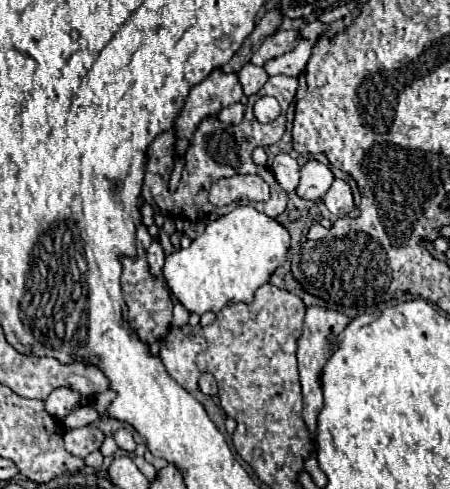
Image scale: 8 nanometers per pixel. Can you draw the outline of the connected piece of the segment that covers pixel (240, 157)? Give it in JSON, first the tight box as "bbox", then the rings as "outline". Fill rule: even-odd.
{"bbox":[141,75,297,221],"outline":[[[275,75],[275,77],[269,77],[267,83],[261,87],[259,93],[251,95],[251,105],[247,107],[247,113],[243,117],[243,121],[239,125],[223,125],[217,117],[207,117],[201,121],[201,125],[197,127],[197,131],[193,133],[191,141],[189,141],[189,147],[187,147],[187,153],[185,153],[185,165],[183,165],[183,173],[181,173],[181,183],[179,183],[179,189],[175,193],[169,191],[167,183],[169,183],[169,169],[167,169],[167,149],[161,149],[161,141],[159,137],[147,147],[147,165],[145,165],[145,181],[143,181],[143,191],[141,191],[141,197],[145,203],[157,207],[159,211],[167,213],[169,217],[185,217],[189,221],[201,221],[205,219],[209,213],[217,213],[217,215],[225,215],[229,213],[231,209],[225,207],[225,209],[217,209],[209,203],[207,199],[207,193],[209,193],[209,187],[213,181],[221,179],[221,177],[233,177],[235,173],[257,173],[261,175],[269,187],[271,187],[271,199],[267,203],[255,203],[257,211],[269,215],[269,217],[277,217],[285,211],[287,207],[287,193],[279,187],[279,183],[275,181],[273,173],[269,173],[267,167],[259,167],[251,161],[251,153],[255,147],[259,145],[273,145],[281,139],[281,135],[285,133],[285,113],[287,113],[287,107],[289,103],[293,101],[295,97],[295,91],[297,91],[297,79],[295,77],[287,77],[287,75]],[[261,95],[275,95],[275,99],[279,101],[281,105],[281,115],[263,125],[255,119],[253,115],[253,103],[261,97]]]}

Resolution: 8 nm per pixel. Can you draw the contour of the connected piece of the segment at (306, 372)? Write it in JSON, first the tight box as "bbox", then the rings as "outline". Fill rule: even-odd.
{"bbox":[297,307,349,435],"outline":[[[309,307],[305,313],[303,333],[297,341],[297,359],[299,359],[299,377],[301,377],[301,387],[303,387],[303,413],[301,415],[311,435],[315,435],[317,415],[319,415],[319,409],[323,409],[323,389],[321,389],[319,373],[323,373],[323,365],[327,363],[327,357],[335,353],[335,341],[339,333],[347,327],[347,323],[349,323],[347,315],[333,311],[333,309],[325,309],[325,307]]]}

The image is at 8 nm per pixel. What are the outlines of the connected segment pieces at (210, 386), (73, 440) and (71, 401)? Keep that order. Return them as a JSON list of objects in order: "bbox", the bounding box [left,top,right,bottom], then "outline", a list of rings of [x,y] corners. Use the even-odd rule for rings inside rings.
[{"bbox":[199,373,217,395],"outline":[[[201,373],[201,377],[199,377],[199,389],[205,395],[215,395],[217,393],[217,383],[215,383],[211,373]]]},{"bbox":[63,425,105,457],"outline":[[[85,425],[79,429],[71,429],[67,433],[63,433],[63,441],[65,441],[65,449],[75,455],[75,457],[87,457],[89,453],[97,451],[103,443],[105,435],[93,427],[93,425]]]},{"bbox":[43,387,79,419],"outline":[[[61,387],[55,389],[43,403],[47,413],[51,413],[55,419],[63,419],[67,413],[79,407],[79,395],[67,387]]]}]

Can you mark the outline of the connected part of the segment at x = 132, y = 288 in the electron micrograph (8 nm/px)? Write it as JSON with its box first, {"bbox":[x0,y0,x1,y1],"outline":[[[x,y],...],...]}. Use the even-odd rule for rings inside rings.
{"bbox":[119,223,173,343],"outline":[[[141,223],[137,227],[137,235],[135,235],[135,245],[137,245],[137,255],[135,257],[119,257],[119,263],[123,265],[123,273],[121,273],[121,287],[123,287],[123,299],[129,307],[127,311],[127,319],[131,329],[137,333],[137,337],[143,343],[155,343],[161,341],[167,333],[169,333],[169,325],[171,325],[171,317],[173,317],[173,301],[171,295],[165,287],[165,281],[161,277],[151,275],[149,271],[149,263],[147,263],[147,247],[151,245],[151,235],[147,231],[147,227]]]}

